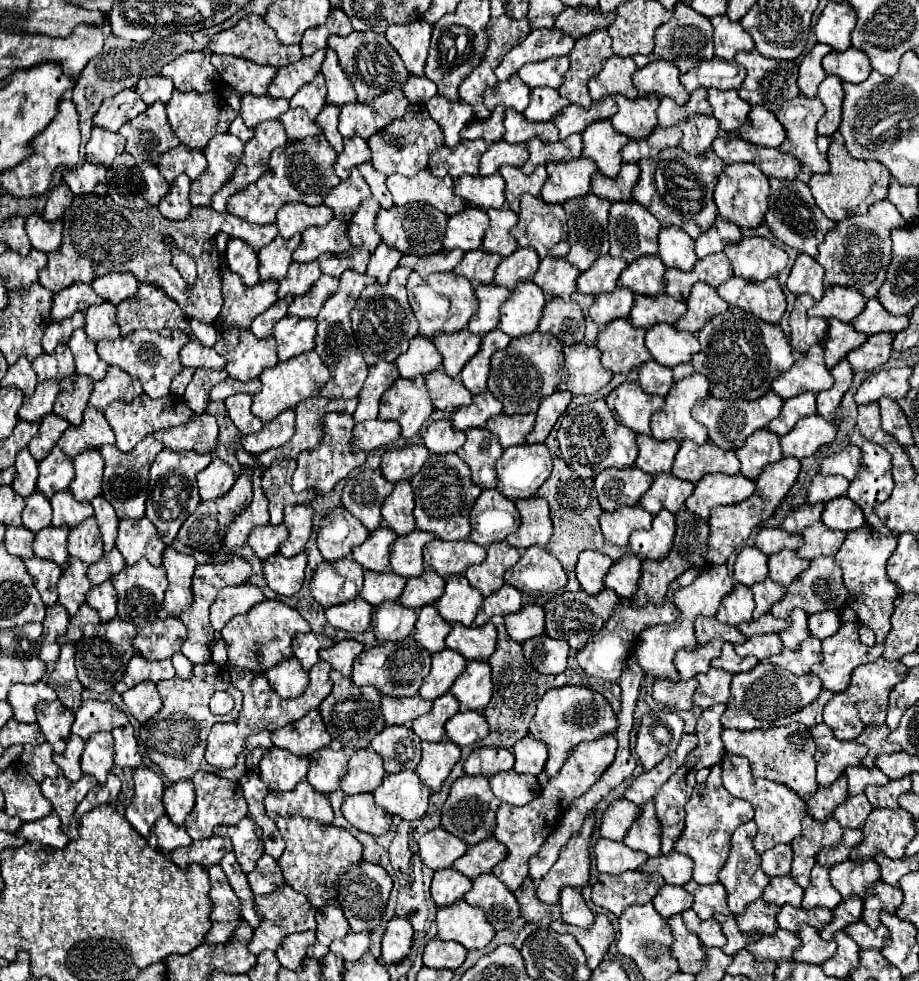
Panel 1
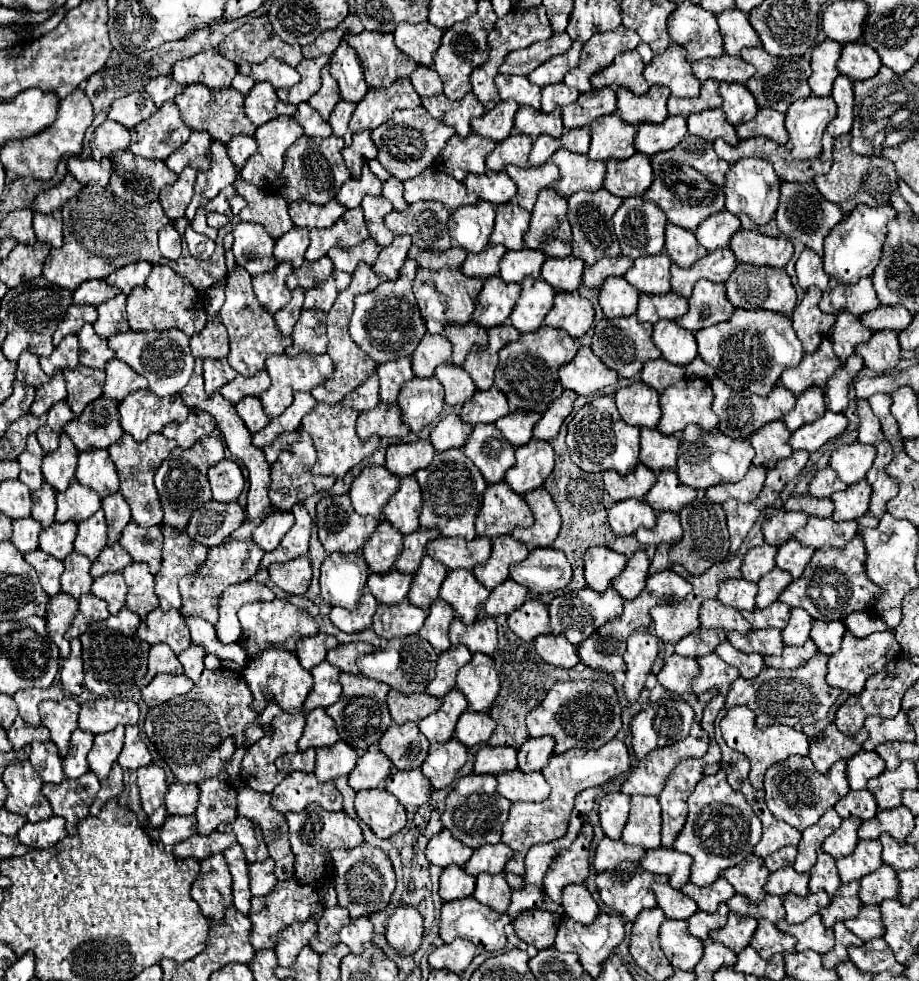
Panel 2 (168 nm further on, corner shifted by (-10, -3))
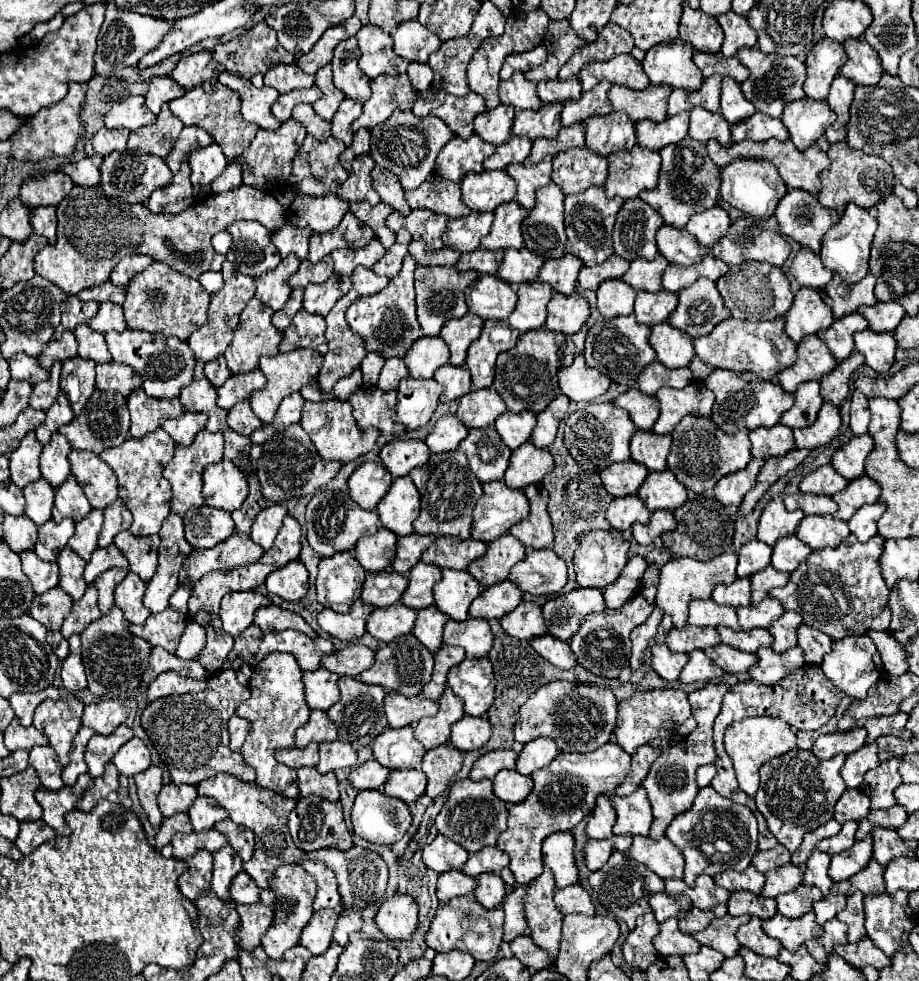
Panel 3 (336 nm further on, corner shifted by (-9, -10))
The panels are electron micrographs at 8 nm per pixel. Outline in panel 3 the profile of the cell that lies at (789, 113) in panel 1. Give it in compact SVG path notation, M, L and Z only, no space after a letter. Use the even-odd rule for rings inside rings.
M805 97L795 103L787 103L781 121L787 127L795 147L805 151L825 133L825 129L835 121L835 115L827 101Z

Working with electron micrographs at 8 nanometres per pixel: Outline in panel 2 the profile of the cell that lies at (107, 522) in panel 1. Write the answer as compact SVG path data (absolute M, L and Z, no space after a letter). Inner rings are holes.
M120 492L108 496L102 500L102 510L106 512L106 524L108 524L108 544L116 544L124 526L130 522L130 506L126 504L124 496Z

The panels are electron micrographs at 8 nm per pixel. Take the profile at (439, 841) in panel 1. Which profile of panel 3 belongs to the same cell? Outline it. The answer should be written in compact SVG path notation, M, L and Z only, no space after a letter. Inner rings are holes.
M437 835L433 843L423 847L423 863L437 873L445 873L449 869L461 869L467 857L469 853L463 847L459 847L455 841L443 835Z

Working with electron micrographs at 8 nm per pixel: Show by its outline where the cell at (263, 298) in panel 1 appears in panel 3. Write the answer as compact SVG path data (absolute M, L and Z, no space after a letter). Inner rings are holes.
M289 255L273 271L267 271L265 275L255 277L255 285L257 285L255 297L267 307L271 307L273 311L279 311L289 299L289 293L291 293L289 277L297 271L299 263L301 261L295 255Z

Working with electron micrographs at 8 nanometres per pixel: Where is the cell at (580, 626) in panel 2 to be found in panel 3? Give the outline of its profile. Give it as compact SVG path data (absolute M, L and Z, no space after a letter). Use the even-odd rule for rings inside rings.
M573 589L571 593L559 593L543 605L543 619L547 633L569 643L577 633L579 625L591 613L605 609L603 591L599 589Z

